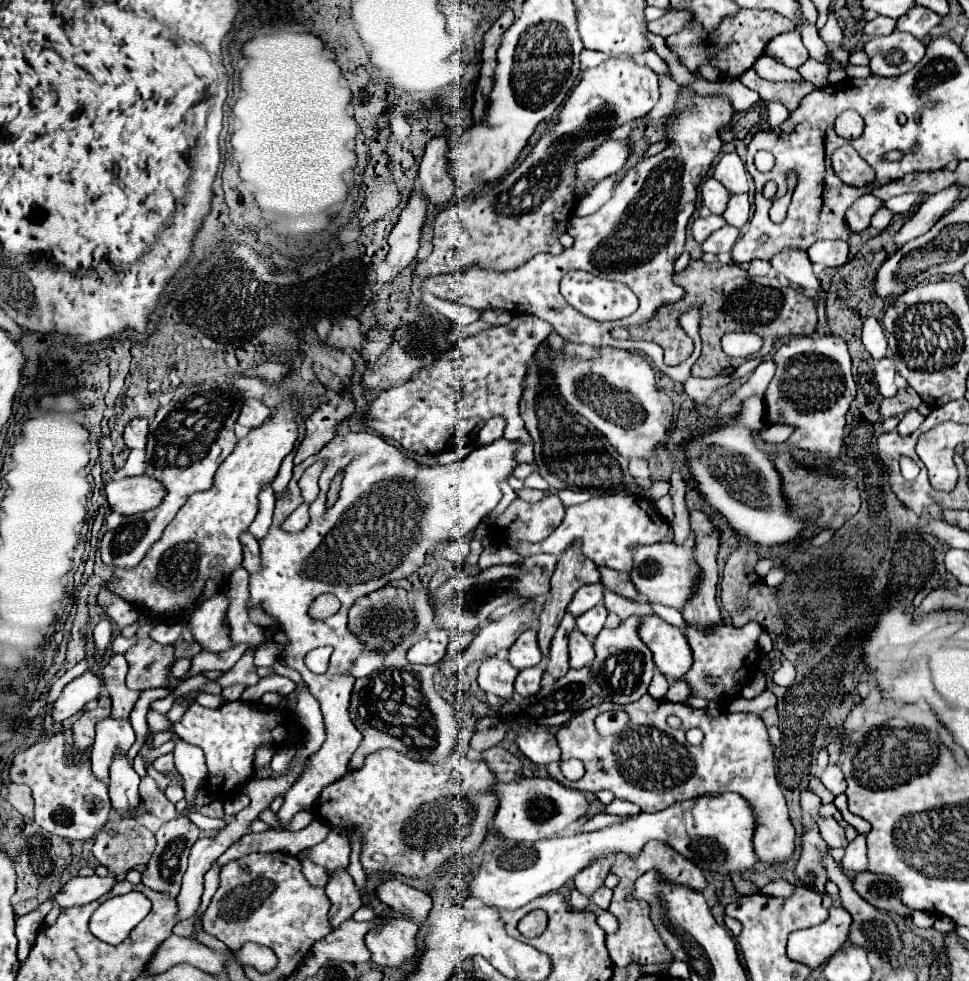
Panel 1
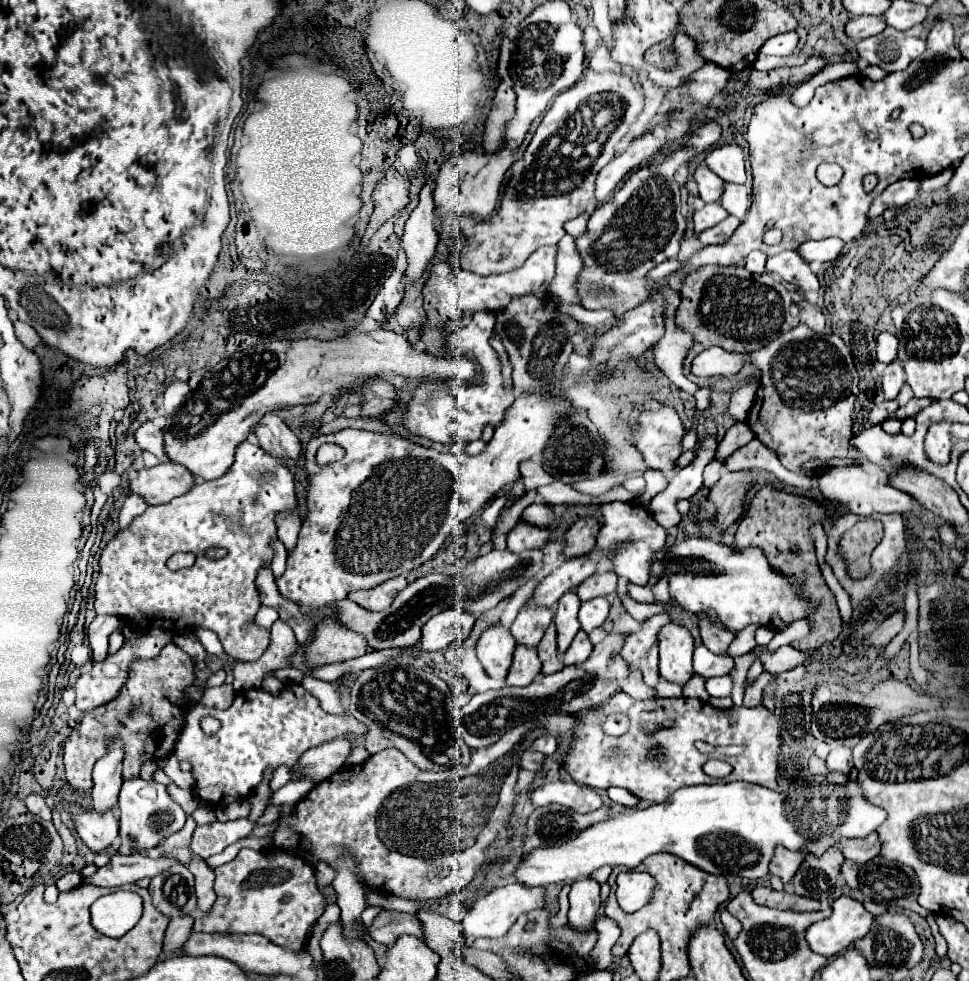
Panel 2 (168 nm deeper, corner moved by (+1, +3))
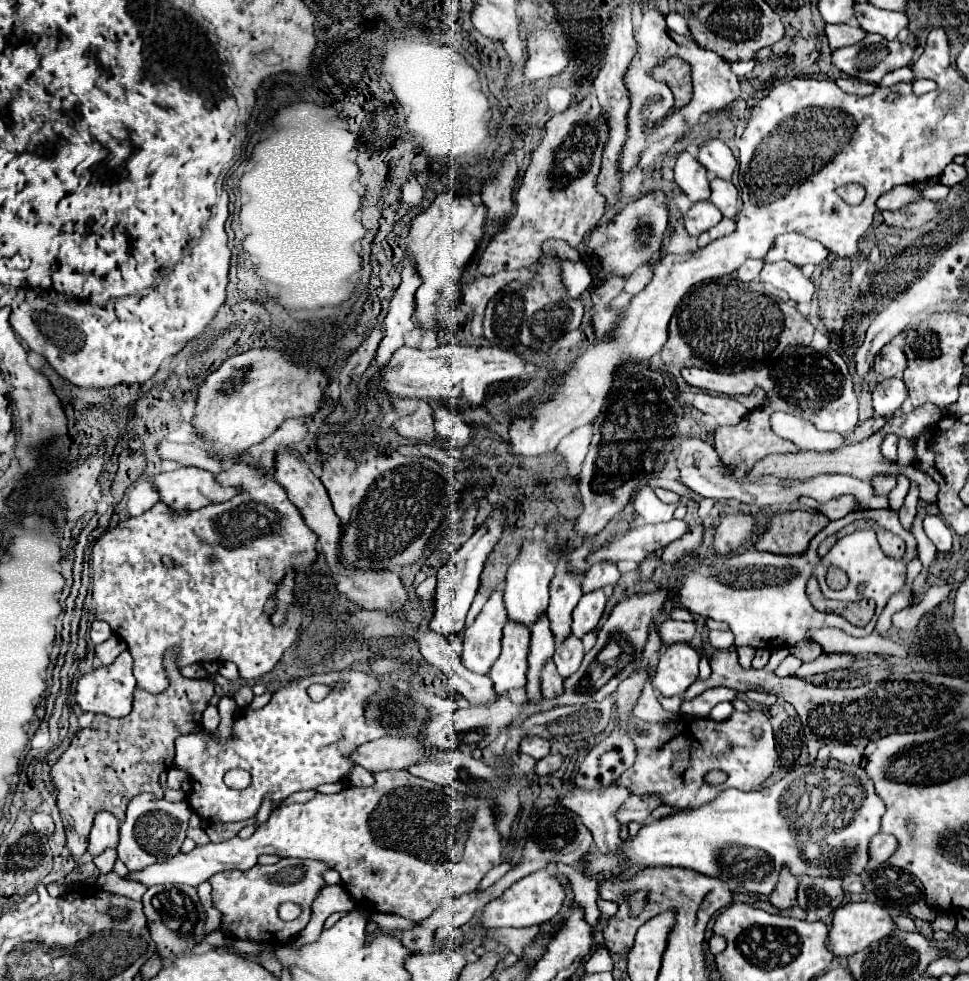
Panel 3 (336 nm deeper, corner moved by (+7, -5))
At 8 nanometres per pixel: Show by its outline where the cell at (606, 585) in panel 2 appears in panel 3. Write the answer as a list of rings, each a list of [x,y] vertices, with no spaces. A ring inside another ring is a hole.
[[[599,562],[593,568],[589,568],[583,578],[581,578],[581,590],[591,592],[591,590],[605,590],[613,588],[619,580],[619,570],[613,562]]]

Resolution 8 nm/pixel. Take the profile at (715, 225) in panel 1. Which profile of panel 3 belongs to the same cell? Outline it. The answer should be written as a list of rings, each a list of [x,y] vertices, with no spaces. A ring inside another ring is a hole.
[[[697,202],[685,216],[685,228],[691,236],[699,236],[701,232],[713,228],[723,220],[723,214],[711,202]]]

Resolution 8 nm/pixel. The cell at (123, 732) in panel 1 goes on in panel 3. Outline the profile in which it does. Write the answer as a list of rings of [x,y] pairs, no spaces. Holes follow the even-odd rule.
[[[99,810],[93,820],[89,834],[89,852],[91,856],[101,854],[105,848],[115,848],[119,842],[119,820],[107,810]]]

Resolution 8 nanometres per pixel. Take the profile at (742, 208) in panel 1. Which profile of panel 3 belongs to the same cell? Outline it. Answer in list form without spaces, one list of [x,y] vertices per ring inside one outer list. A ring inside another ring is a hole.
[[[711,178],[711,198],[709,198],[725,218],[735,218],[737,216],[737,206],[739,206],[739,192],[737,188],[719,178]]]

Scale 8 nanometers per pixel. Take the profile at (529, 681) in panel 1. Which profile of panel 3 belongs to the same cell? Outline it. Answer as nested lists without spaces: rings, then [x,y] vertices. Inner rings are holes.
[[[509,620],[507,626],[503,628],[501,656],[489,672],[489,678],[493,680],[497,694],[505,694],[513,688],[523,688],[527,684],[525,680],[527,650],[529,650],[529,630]]]

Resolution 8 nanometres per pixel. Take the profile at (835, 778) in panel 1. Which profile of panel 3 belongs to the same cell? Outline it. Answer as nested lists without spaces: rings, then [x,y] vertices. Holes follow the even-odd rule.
[[[837,744],[831,748],[831,758],[839,760],[845,766],[857,766],[861,762],[861,752],[855,746],[843,746]]]

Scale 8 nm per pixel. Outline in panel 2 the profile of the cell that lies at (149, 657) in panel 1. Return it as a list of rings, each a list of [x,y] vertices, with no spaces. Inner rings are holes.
[[[169,642],[157,658],[149,662],[137,662],[133,666],[125,690],[103,706],[85,712],[81,724],[73,730],[63,746],[63,762],[67,782],[75,792],[91,792],[93,788],[93,766],[107,754],[109,740],[119,736],[123,742],[123,778],[137,778],[143,762],[163,760],[175,750],[175,742],[185,726],[185,714],[191,702],[185,700],[185,688],[195,682],[193,660],[177,644]],[[167,702],[167,708],[157,708]]]

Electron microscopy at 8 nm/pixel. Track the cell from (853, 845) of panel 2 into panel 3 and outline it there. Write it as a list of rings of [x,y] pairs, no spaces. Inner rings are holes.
[[[875,834],[875,838],[869,844],[869,858],[877,862],[887,862],[889,856],[895,852],[895,838],[889,834]]]

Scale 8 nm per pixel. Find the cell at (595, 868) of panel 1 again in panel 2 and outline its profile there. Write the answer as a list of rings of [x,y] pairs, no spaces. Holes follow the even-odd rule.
[[[589,878],[573,882],[569,892],[569,902],[571,902],[571,908],[567,912],[567,926],[577,932],[595,930],[597,910],[601,906],[599,884]]]

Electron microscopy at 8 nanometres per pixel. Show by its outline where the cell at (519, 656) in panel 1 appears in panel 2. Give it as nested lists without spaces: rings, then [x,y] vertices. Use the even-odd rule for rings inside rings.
[[[523,604],[519,608],[515,622],[511,624],[511,634],[515,636],[517,642],[525,642],[525,646],[537,646],[551,622],[553,622],[551,608]]]

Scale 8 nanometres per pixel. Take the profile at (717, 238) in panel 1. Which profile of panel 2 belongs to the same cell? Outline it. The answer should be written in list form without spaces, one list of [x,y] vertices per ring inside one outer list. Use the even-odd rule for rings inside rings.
[[[727,216],[723,222],[719,222],[719,224],[711,226],[711,228],[707,228],[707,230],[703,230],[703,232],[699,234],[699,240],[701,240],[705,246],[727,242],[729,236],[737,230],[739,224],[741,224],[739,218],[735,218],[735,216]]]

